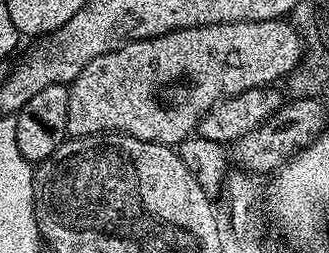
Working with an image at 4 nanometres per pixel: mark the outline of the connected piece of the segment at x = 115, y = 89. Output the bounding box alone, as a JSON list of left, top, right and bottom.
[68,19,305,146]

